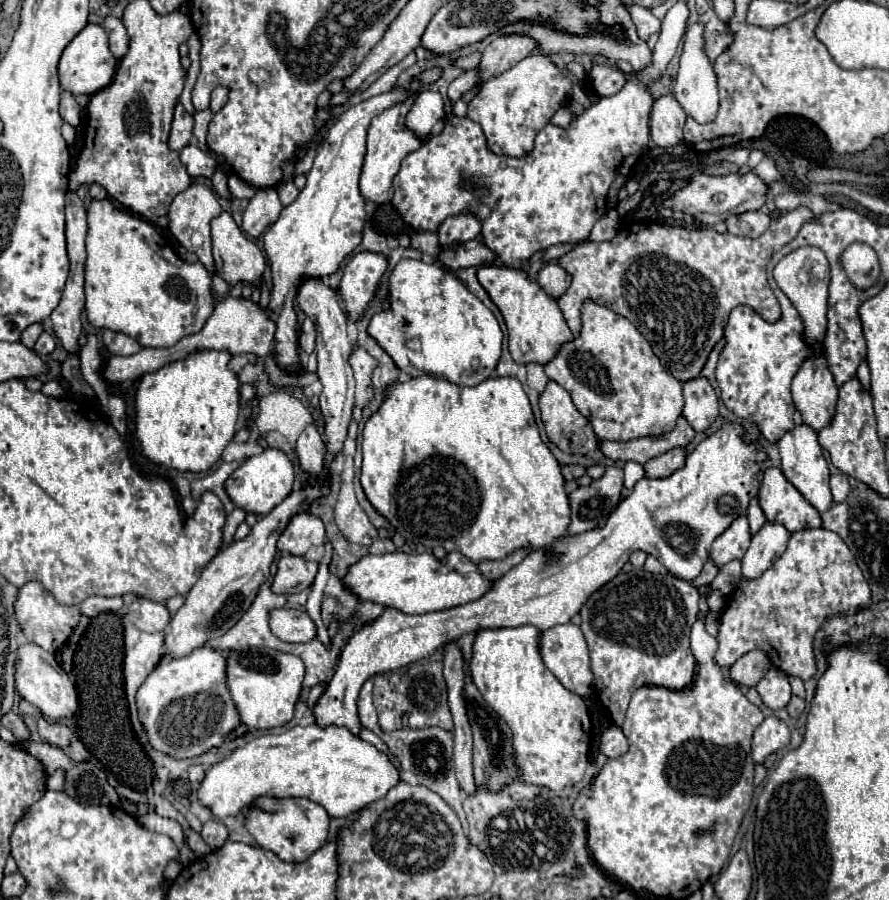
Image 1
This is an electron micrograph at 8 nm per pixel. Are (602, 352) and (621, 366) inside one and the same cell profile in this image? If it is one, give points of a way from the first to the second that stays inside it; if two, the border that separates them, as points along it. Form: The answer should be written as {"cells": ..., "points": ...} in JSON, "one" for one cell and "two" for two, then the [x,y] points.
{"cells":"one","points":[[611,361]]}

